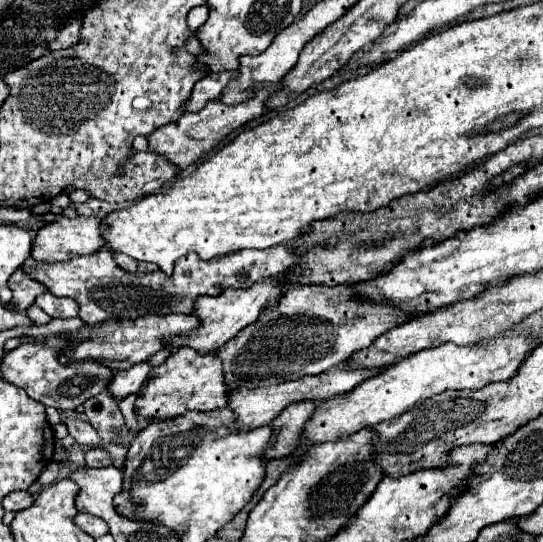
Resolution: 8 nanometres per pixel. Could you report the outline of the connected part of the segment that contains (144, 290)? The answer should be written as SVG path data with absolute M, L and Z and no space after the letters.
M278 245L266 251L244 249L238 253L230 253L226 257L218 257L214 261L202 261L196 253L190 253L176 267L172 277L166 277L162 271L152 273L152 285L142 285L140 273L122 271L112 255L106 249L100 249L92 255L72 257L64 263L36 263L28 259L22 269L28 277L46 285L46 289L56 297L74 299L80 307L78 317L86 325L98 325L106 319L136 319L146 313L192 313L194 301L200 295L218 295L224 289L244 289L244 285L252 285L252 281L260 281L264 277L276 277L298 261L298 255L286 245Z

